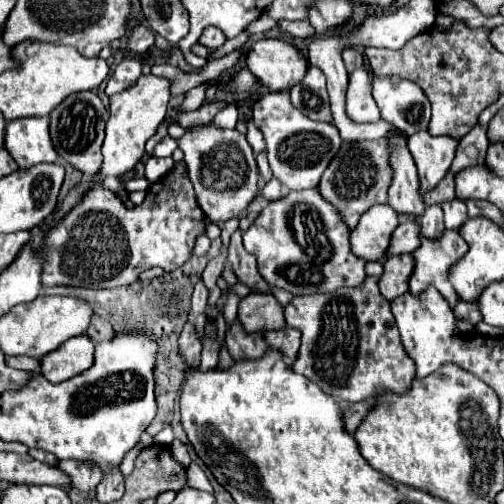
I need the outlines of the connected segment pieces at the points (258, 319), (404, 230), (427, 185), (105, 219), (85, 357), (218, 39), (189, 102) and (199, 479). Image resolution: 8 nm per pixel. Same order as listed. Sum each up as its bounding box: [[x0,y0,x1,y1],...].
[[239,291,285,333],[387,221,419,257],[409,131,457,197],[43,161,205,287],[41,335,95,383],[199,27,227,49],[177,81,211,113],[187,463,213,491]]

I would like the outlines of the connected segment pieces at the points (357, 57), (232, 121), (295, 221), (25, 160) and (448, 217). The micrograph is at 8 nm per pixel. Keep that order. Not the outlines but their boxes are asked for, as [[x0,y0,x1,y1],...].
[[343,49,365,73],[213,105,237,129],[243,189,365,295],[5,117,59,169],[443,199,467,229]]

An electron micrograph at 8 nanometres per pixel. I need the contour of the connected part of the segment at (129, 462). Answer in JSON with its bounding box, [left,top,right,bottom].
[121,442,147,477]

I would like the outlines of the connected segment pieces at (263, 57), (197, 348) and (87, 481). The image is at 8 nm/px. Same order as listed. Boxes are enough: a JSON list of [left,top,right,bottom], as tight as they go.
[[247,39,307,91],[179,323,201,367],[59,461,103,491]]

